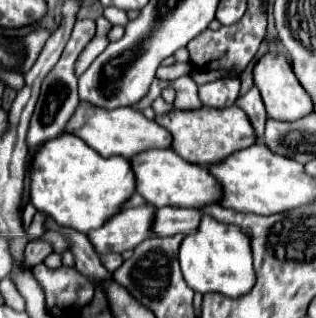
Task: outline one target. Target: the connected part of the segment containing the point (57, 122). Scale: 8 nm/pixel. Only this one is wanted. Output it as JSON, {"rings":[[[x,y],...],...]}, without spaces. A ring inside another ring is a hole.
{"rings":[[[77,19],[73,35],[71,35],[71,39],[69,39],[57,67],[53,67],[53,71],[45,77],[45,83],[41,87],[41,95],[39,95],[31,125],[29,125],[29,145],[39,145],[39,143],[45,143],[45,141],[57,137],[63,131],[65,123],[69,121],[69,115],[73,115],[73,111],[79,103],[75,63],[77,63],[77,57],[81,55],[81,51],[89,45],[89,41],[93,37],[95,37],[95,21],[93,19]]]}

